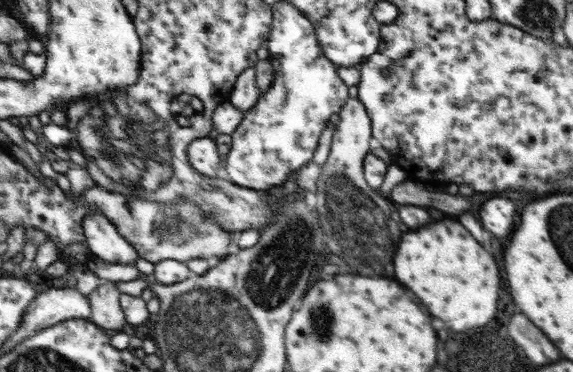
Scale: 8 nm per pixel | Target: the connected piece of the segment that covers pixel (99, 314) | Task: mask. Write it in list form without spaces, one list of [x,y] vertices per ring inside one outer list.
[[[103,281],[99,287],[86,295],[91,308],[88,319],[94,321],[95,325],[103,326],[103,329],[121,331],[126,323],[120,306],[121,294],[115,282]]]

